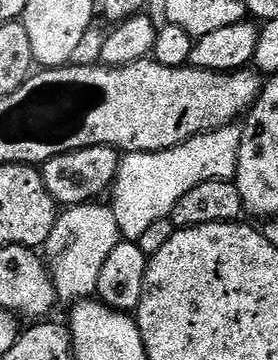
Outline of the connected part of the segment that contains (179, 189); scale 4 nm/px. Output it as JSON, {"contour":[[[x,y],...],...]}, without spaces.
{"contour":[[[233,124],[199,134],[172,149],[123,155],[110,191],[110,205],[121,237],[137,243],[155,221],[171,217],[175,204],[191,188],[214,179],[235,179],[241,132],[242,128]]]}

